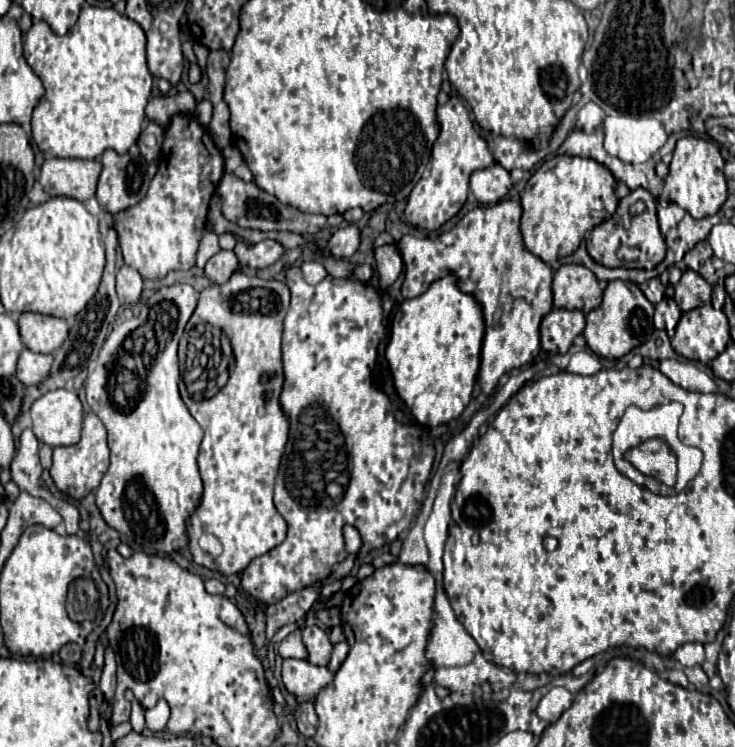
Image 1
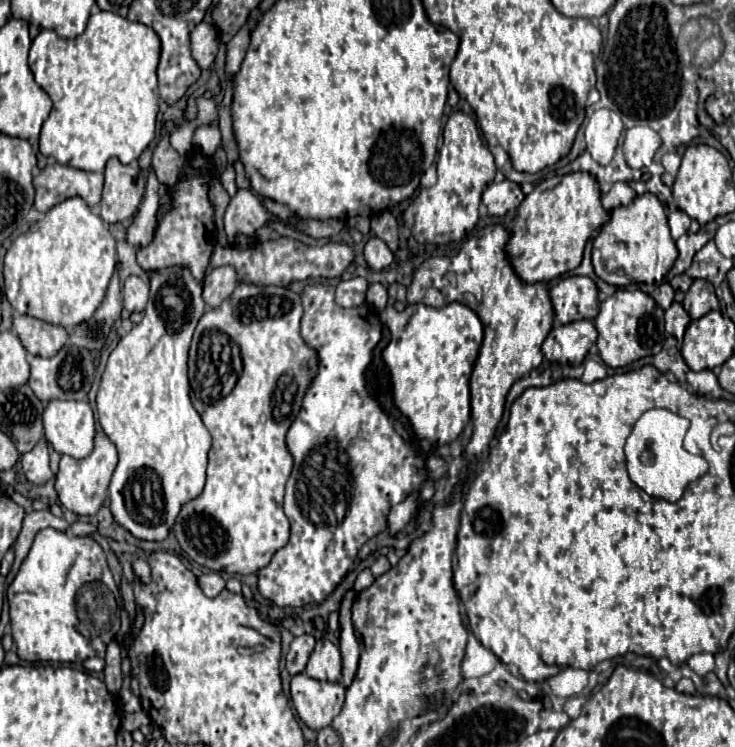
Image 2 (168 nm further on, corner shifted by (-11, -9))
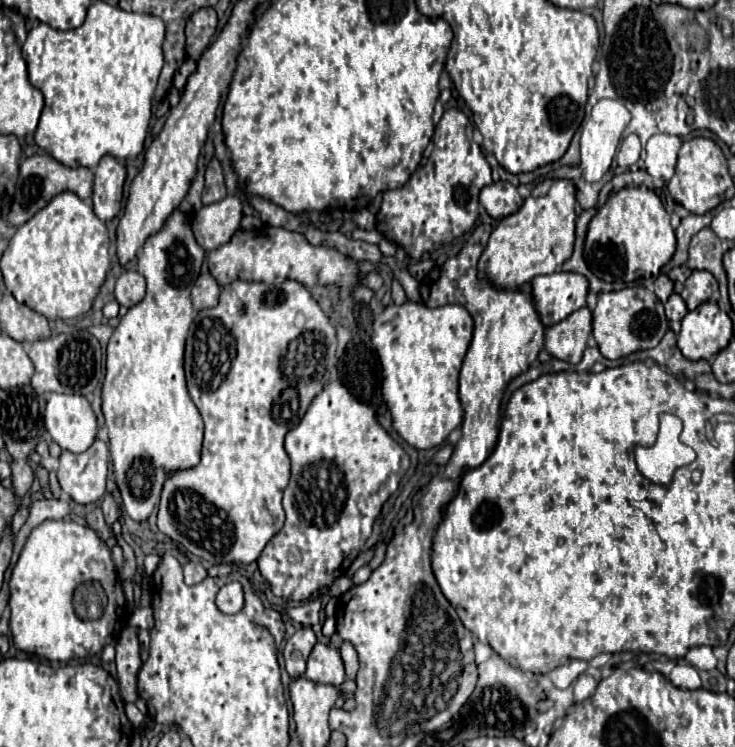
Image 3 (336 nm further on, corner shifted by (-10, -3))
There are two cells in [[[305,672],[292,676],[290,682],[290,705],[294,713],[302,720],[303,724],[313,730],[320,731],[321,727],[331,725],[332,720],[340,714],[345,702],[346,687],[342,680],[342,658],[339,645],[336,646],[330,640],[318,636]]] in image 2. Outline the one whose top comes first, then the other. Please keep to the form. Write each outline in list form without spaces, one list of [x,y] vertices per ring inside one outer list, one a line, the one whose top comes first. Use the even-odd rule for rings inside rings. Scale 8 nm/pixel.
[[[318,636],[305,673],[308,677],[328,682],[341,682],[342,658],[339,645],[336,646],[330,640]]]
[[[305,672],[292,676],[290,682],[290,705],[303,724],[313,730],[320,731],[321,727],[331,725],[332,720],[340,714],[345,702],[346,687],[341,682],[320,681],[308,677]]]

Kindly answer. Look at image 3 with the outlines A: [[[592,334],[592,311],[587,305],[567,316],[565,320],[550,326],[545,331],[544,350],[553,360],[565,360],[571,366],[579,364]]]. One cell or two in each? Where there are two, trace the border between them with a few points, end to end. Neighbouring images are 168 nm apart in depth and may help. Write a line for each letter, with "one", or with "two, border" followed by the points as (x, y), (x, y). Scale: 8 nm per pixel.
A: one

